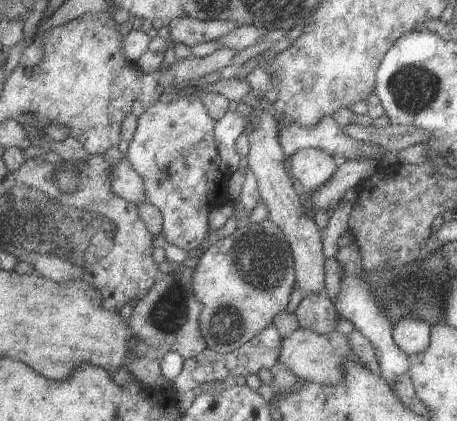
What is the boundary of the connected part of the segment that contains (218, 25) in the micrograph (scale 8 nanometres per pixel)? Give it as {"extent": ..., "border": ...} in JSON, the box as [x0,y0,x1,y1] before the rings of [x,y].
{"extent":[166,16,238,48],"border":[[[191,16],[174,18],[166,25],[170,31],[170,38],[175,44],[180,42],[190,48],[220,38],[238,27],[238,24],[232,20],[202,21]]]}

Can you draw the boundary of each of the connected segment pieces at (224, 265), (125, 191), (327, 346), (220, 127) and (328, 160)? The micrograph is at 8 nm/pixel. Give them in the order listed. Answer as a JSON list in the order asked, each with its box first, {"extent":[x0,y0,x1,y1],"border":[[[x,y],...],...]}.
[{"extent":[192,218,296,353],"border":[[[269,218],[259,223],[241,224],[236,232],[214,242],[206,250],[192,274],[192,290],[198,302],[204,305],[200,312],[200,332],[210,350],[229,353],[254,336],[258,336],[268,325],[273,324],[274,316],[288,306],[292,288],[296,283],[294,257],[284,232]]]},{"extent":[111,155,144,204],"border":[[[125,155],[120,162],[111,162],[112,194],[135,204],[144,204],[144,180]]]},{"extent":[278,326,360,385],"border":[[[299,326],[298,330],[288,334],[286,338],[282,335],[278,361],[304,382],[316,382],[316,384],[323,385],[340,384],[344,380],[342,364],[346,360],[360,362],[359,357],[352,351],[347,336],[340,331],[333,330],[322,336]]]},{"extent":[214,111,252,172],"border":[[[227,111],[220,120],[217,120],[214,129],[216,146],[222,160],[226,162],[232,172],[240,168],[243,156],[238,153],[236,141],[242,132],[247,131],[252,124],[251,118],[246,118],[237,111]]]},{"extent":[284,147,339,191],"border":[[[308,147],[296,150],[290,158],[286,157],[284,168],[298,187],[312,191],[324,186],[330,178],[333,178],[339,164],[339,159],[325,150]]]}]

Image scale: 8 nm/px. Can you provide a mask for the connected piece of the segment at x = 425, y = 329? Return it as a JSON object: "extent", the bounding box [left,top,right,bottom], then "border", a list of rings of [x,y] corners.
{"extent":[392,318,431,356],"border":[[[400,318],[393,323],[392,338],[396,346],[408,356],[420,354],[430,346],[431,326],[420,318]]]}

